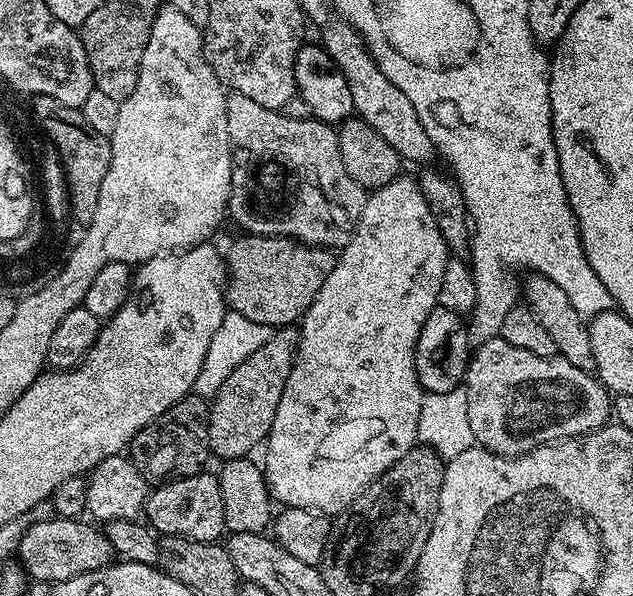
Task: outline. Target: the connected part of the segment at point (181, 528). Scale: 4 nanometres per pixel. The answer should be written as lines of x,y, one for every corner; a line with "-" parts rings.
201,471
189,477
178,477
165,480
151,490
146,502
146,521
157,534
166,537
185,537
191,541
215,542
219,533
225,532
224,516
222,515
222,491
220,490
220,478

